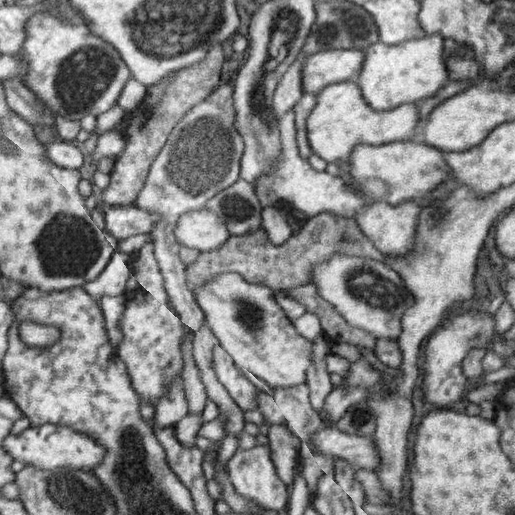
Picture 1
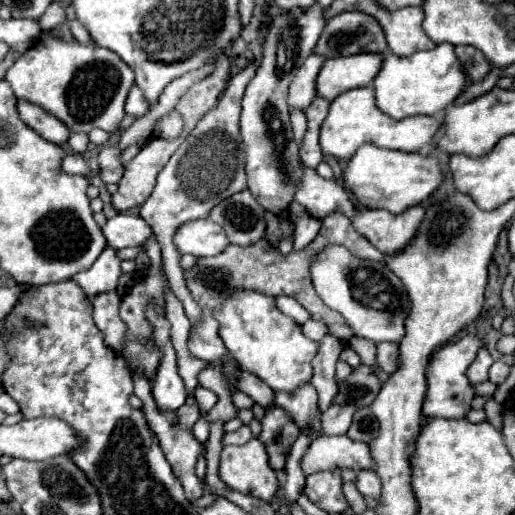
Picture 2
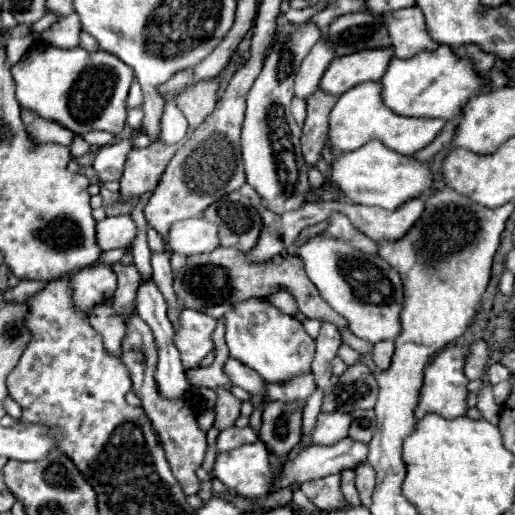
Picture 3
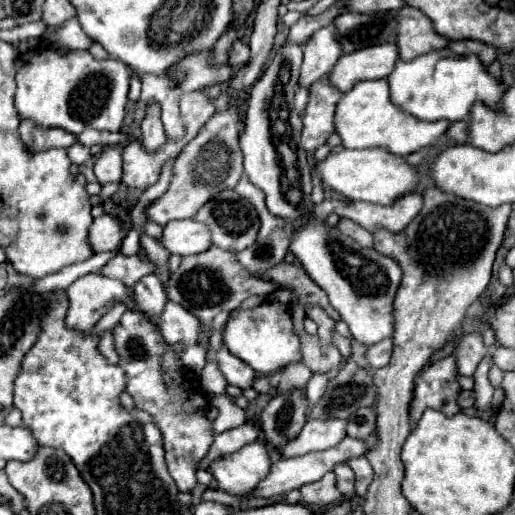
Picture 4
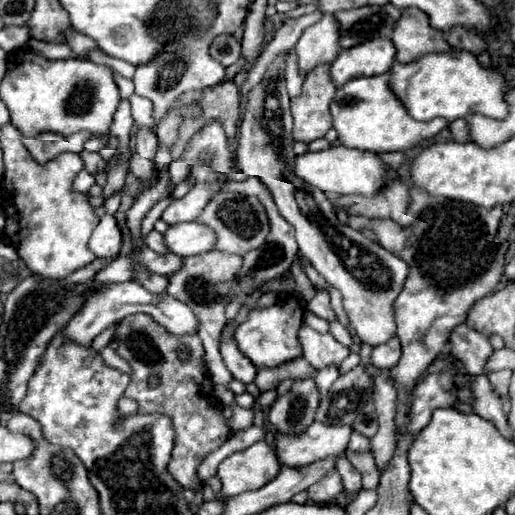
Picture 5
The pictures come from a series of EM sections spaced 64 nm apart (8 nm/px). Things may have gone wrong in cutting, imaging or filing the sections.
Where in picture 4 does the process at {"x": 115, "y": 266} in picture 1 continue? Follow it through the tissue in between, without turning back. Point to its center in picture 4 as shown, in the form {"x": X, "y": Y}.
{"x": 92, "y": 294}

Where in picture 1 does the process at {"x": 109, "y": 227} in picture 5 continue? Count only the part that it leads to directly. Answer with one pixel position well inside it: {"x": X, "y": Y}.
{"x": 121, "y": 222}

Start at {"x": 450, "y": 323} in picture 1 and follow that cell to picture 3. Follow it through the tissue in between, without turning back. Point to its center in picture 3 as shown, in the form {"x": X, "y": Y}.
{"x": 444, "y": 392}

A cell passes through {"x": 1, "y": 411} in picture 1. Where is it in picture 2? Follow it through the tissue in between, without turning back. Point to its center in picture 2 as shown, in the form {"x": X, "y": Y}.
{"x": 7, "y": 404}

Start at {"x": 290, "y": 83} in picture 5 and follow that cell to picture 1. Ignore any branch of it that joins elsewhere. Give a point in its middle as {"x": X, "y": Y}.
{"x": 294, "y": 182}

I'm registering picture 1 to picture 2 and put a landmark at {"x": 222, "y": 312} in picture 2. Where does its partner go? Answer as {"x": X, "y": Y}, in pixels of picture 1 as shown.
{"x": 215, "y": 303}

